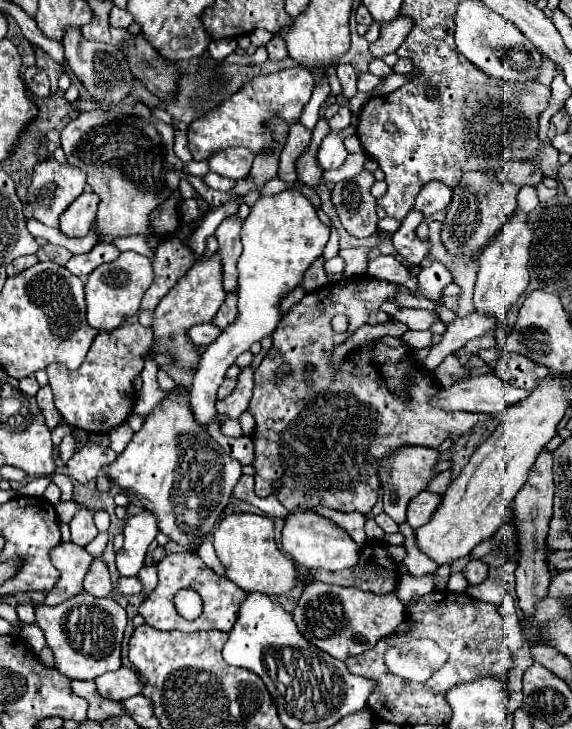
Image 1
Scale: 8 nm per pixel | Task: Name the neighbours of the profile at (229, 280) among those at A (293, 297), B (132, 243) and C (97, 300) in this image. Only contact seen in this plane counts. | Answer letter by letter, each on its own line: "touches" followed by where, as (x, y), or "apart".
A: apart
B: apart
C: apart

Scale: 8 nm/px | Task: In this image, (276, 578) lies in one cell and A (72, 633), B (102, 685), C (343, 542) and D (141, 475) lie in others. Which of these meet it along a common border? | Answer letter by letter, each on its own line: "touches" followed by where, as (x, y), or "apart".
A: apart
B: apart
C: touches (291, 558)
D: touches (216, 524)

